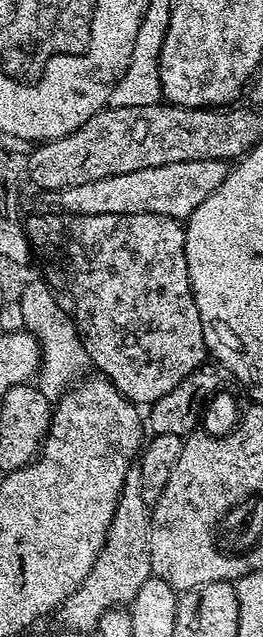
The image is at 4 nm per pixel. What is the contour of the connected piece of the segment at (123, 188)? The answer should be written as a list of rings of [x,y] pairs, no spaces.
[[[190,160],[178,164],[162,164],[158,168],[142,168],[138,172],[126,172],[122,176],[110,176],[106,180],[94,180],[90,184],[80,184],[78,188],[66,188],[65,190],[49,190],[49,207],[66,214],[85,214],[86,216],[106,216],[107,214],[157,214],[158,216],[170,216],[177,220],[187,220],[226,180],[230,171],[227,161],[218,160]]]

